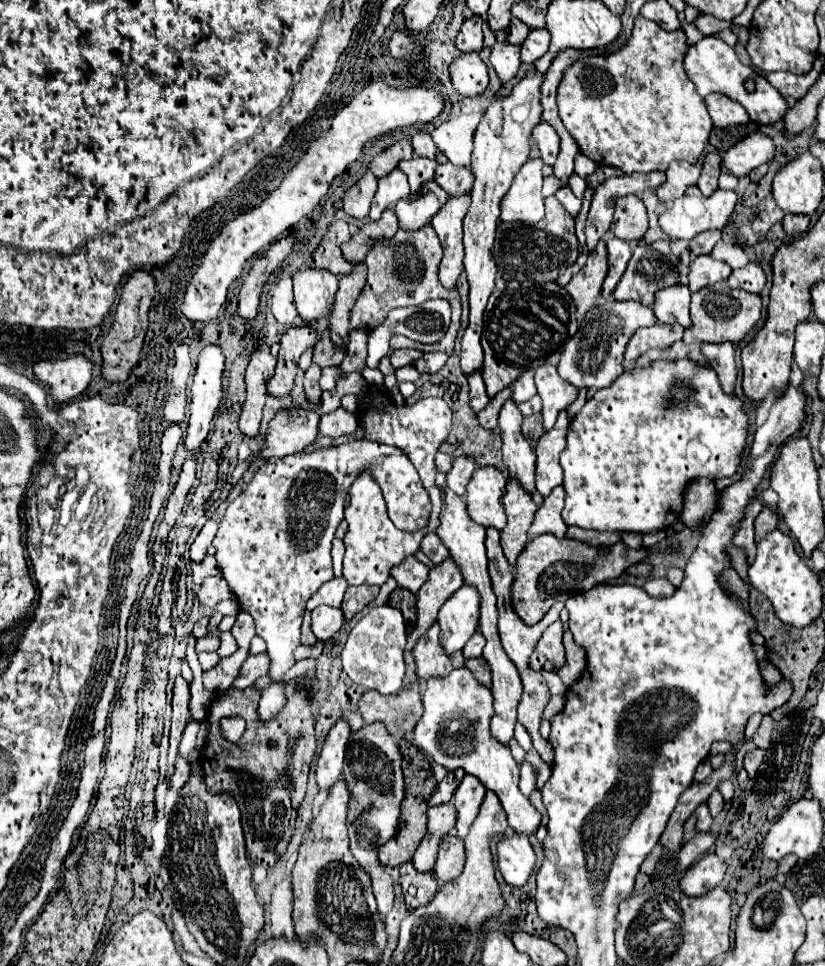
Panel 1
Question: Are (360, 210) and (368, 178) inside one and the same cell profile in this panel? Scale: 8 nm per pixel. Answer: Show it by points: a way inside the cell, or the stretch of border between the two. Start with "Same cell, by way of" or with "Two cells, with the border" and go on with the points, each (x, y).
Same cell, by way of (365, 194)

